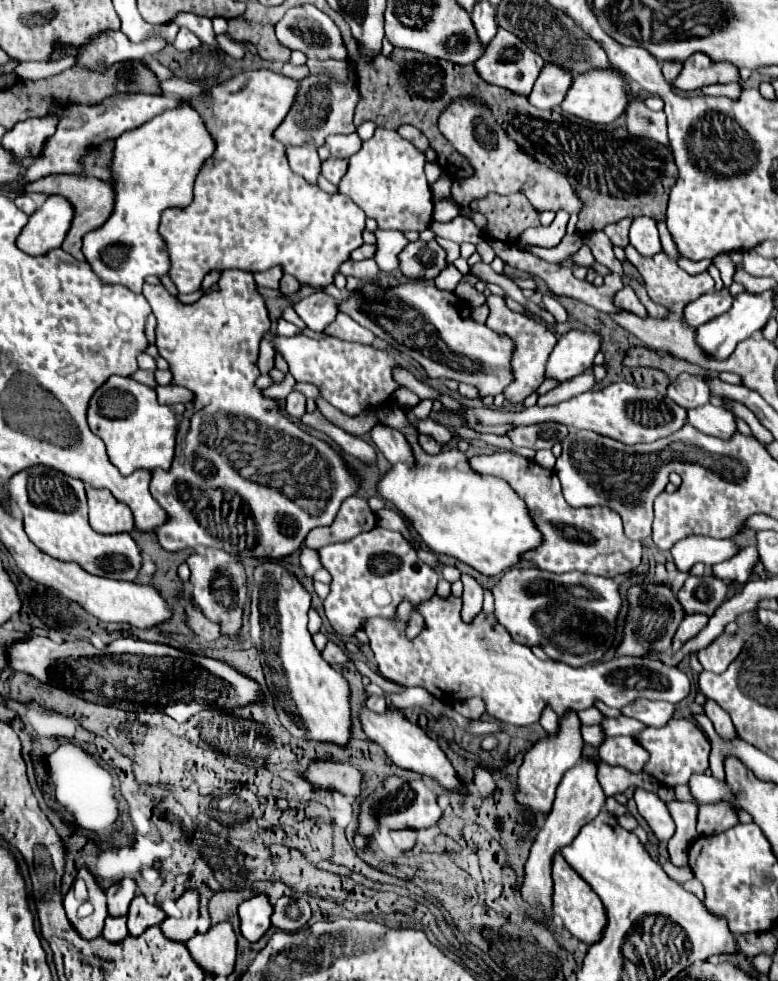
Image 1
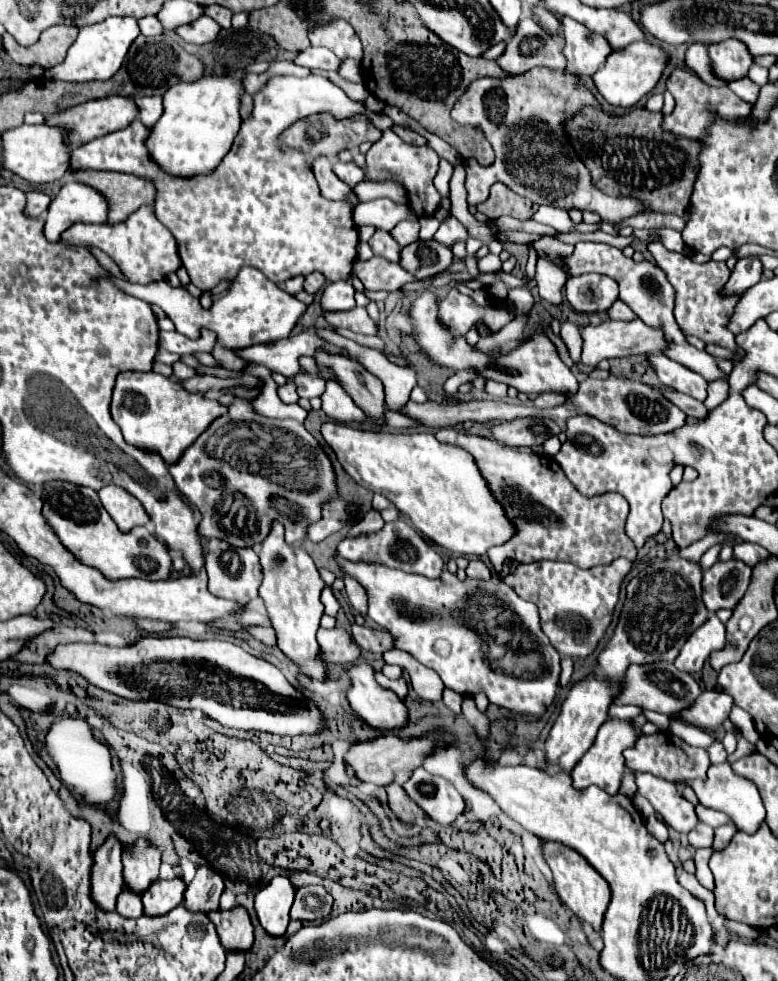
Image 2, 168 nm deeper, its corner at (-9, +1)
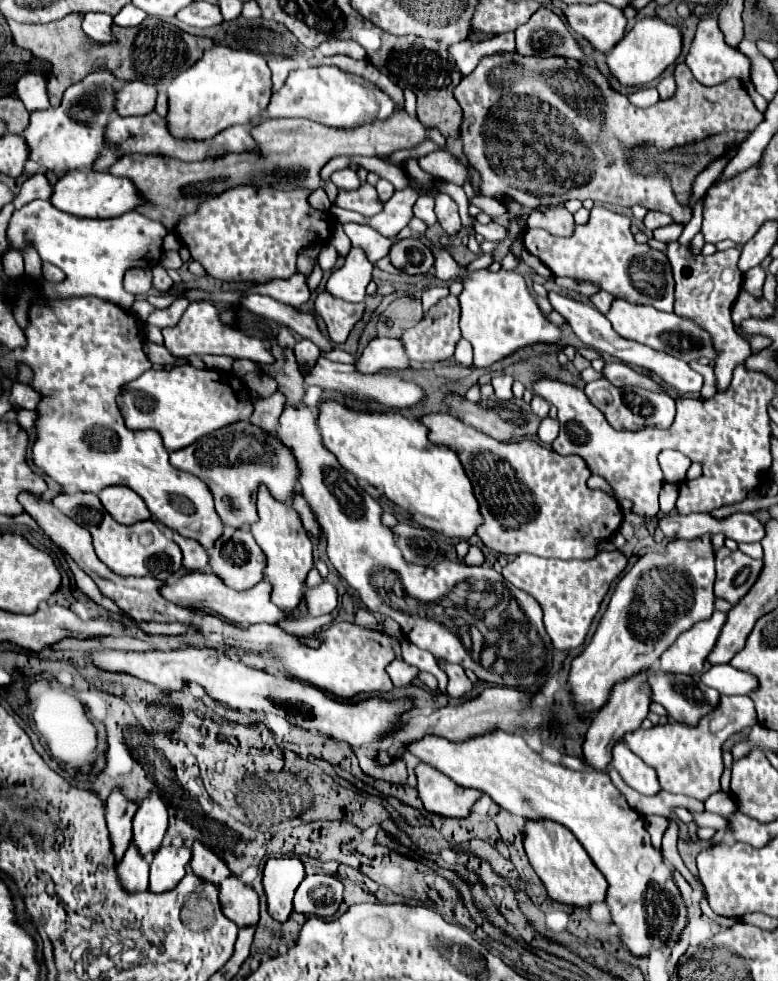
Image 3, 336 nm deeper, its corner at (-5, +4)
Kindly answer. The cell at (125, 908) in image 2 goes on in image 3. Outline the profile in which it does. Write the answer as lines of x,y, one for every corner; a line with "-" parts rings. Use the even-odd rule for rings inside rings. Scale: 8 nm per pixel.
131,843
125,851
123,859
117,865
121,885
127,891
141,891
149,887
149,861
139,853
137,845

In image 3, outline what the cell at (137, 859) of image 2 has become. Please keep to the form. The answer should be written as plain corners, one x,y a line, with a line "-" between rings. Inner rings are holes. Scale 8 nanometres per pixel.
149,791
133,819
133,841
139,843
139,851
143,851
145,857
157,851
157,847
163,841
165,829
167,829
167,805
157,791

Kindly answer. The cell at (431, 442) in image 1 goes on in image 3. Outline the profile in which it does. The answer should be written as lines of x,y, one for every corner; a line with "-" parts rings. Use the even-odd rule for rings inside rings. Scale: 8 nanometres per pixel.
449,413
423,415
419,421
429,429
431,443
443,443
459,455
483,517
477,535
491,551
587,559
595,557
593,545
597,541
611,539
621,527
619,503
607,493
587,487
591,471
579,455
559,455
535,439
503,443

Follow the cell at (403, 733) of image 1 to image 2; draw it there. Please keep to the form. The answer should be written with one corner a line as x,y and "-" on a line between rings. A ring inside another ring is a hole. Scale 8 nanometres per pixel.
367,664
349,668
353,686
347,700
357,716
361,716
375,730
401,730
409,726
409,710
397,694
381,688
375,682
375,672

